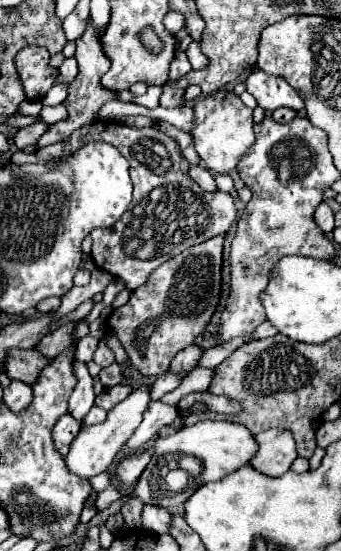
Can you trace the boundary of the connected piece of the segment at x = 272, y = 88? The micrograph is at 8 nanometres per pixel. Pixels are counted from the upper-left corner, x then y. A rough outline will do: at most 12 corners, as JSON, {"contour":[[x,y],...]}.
{"contour":[[259,69],[245,89],[265,111],[299,111],[299,93],[283,77]]}

